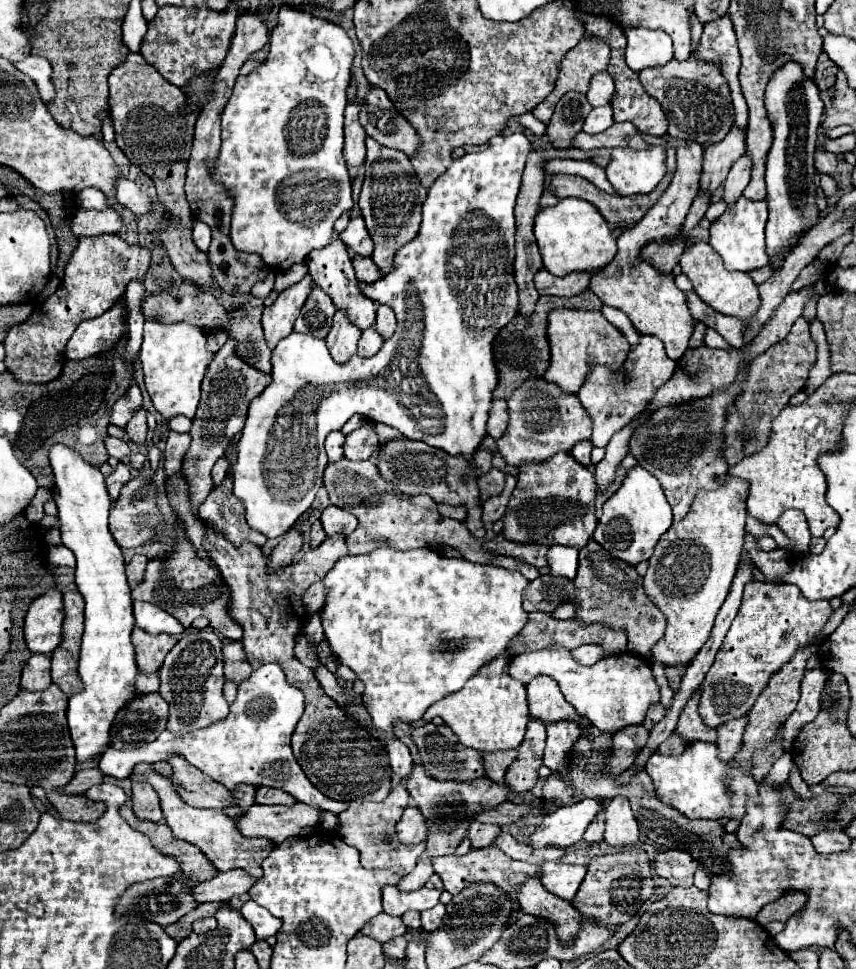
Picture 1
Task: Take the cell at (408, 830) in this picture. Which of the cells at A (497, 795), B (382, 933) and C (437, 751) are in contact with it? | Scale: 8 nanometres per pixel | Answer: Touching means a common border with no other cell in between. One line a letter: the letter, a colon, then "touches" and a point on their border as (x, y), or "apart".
A: touches (422, 815)
B: apart
C: apart

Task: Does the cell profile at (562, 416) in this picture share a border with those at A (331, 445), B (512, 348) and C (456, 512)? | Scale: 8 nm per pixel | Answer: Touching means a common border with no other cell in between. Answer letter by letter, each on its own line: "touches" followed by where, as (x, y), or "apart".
A: apart
B: touches (523, 383)
C: apart

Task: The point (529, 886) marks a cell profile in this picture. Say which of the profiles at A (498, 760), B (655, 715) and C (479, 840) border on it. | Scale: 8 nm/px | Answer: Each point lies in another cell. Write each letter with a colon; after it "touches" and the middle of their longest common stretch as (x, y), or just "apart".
A: apart
B: apart
C: apart

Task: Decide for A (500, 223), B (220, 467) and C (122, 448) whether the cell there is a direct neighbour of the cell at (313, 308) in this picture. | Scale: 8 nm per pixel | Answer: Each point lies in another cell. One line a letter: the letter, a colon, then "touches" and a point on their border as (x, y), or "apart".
A: touches (311, 334)
B: apart
C: apart

